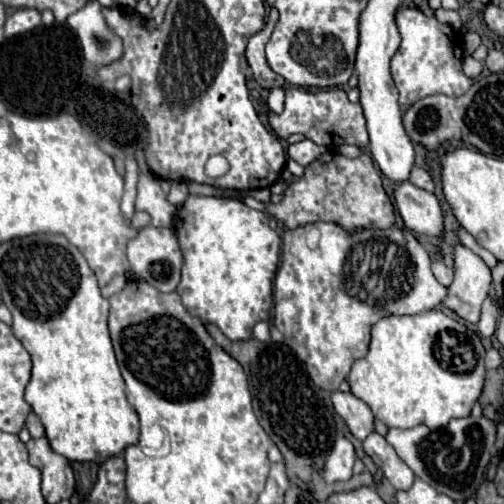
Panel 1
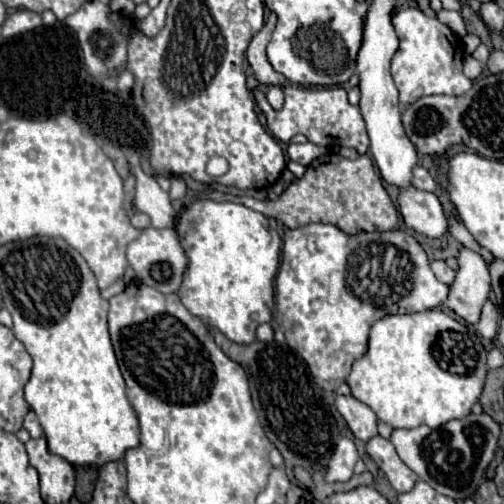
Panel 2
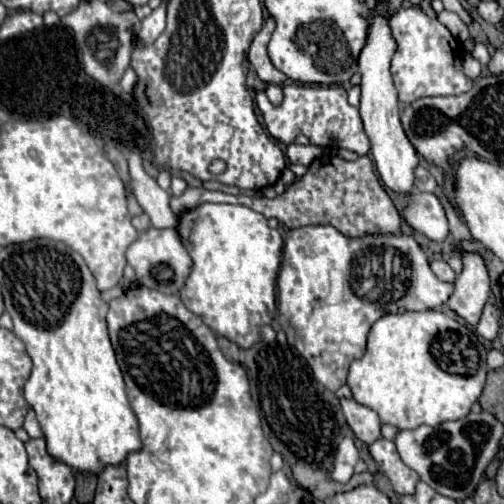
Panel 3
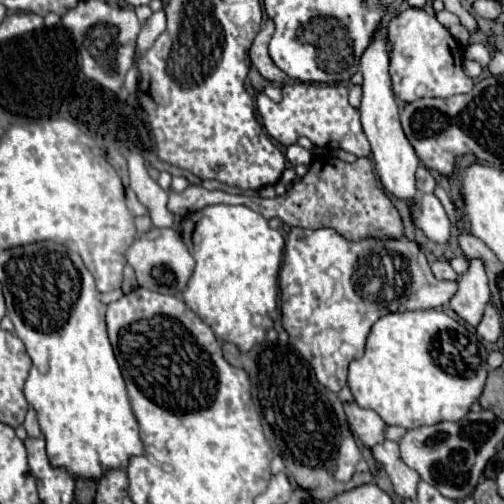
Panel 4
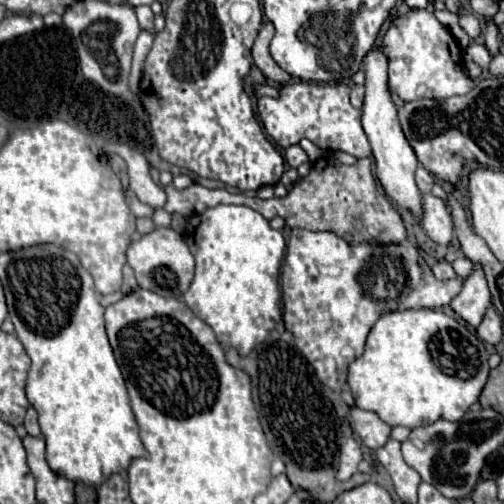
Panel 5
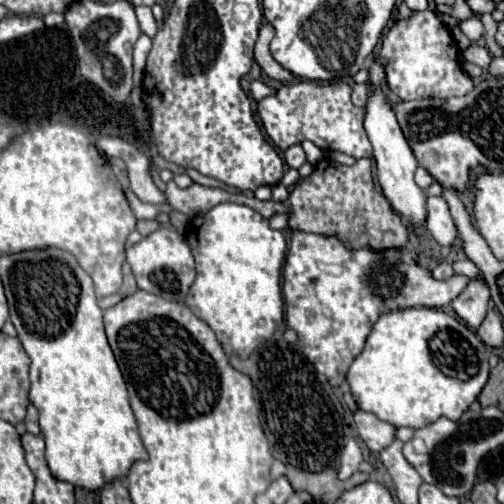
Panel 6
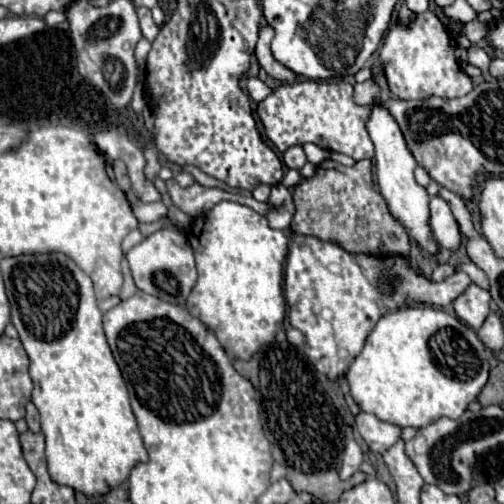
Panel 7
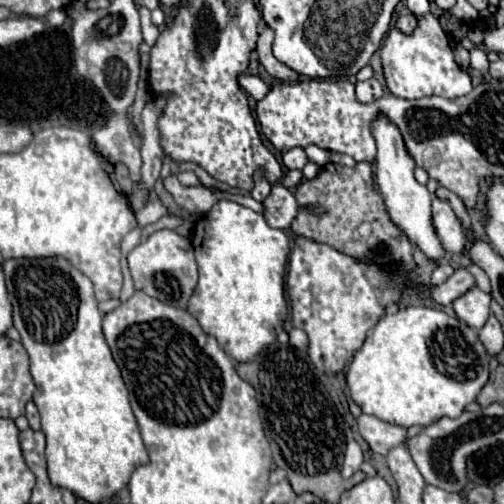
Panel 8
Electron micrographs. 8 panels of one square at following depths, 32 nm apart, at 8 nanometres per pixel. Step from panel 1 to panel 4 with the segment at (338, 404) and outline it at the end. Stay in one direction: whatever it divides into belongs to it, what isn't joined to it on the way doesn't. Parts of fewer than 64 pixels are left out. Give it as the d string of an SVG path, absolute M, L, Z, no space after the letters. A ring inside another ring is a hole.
M356 402L352 404L344 404L344 410L346 410L346 416L348 416L348 424L352 428L352 432L368 446L376 446L376 444L382 444L386 438L384 438L384 430L386 430L386 424L382 422L382 418L374 412L374 410L366 410L366 408L360 408Z

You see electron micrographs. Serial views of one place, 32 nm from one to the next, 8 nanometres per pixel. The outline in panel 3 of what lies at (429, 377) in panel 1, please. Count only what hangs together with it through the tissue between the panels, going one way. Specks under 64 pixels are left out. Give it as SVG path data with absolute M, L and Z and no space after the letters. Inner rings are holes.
M424 310L382 316L370 328L366 354L350 364L348 386L354 400L366 408L372 408L384 424L406 430L418 428L422 424L438 426L446 420L464 418L482 394L486 374L486 348L478 342L474 332L438 310Z

